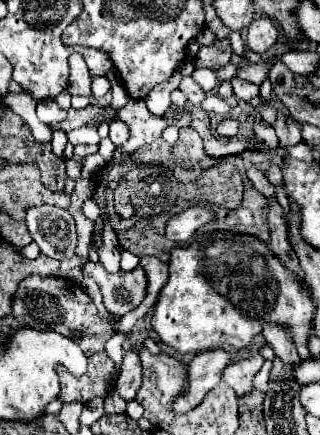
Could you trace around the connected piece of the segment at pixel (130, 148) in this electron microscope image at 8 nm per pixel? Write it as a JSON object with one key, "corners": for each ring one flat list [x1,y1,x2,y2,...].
{"corners":[[129,100,121,112,117,112,117,118,127,122,131,136,124,144,117,146,111,162,107,168,111,168,123,153,133,153,149,142,155,142,161,138,161,132,167,128,167,120,163,116,153,116,143,100]]}

